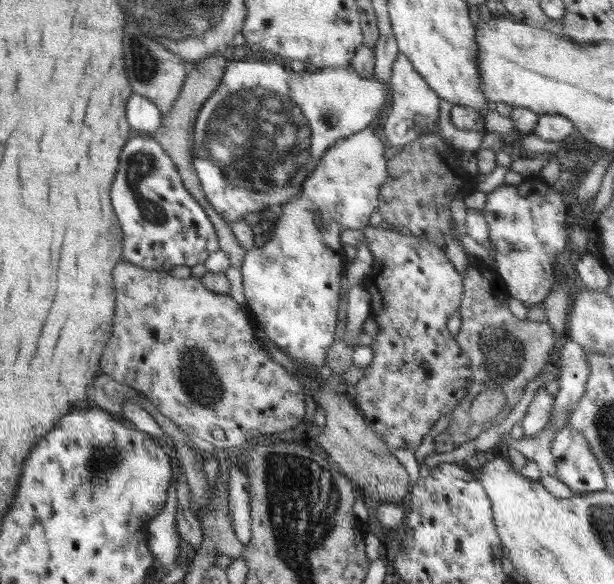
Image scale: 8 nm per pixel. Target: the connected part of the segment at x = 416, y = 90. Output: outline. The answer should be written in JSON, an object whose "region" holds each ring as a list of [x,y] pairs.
{"region":[[[399,52],[392,66],[390,85],[393,96],[393,105],[387,116],[382,118],[380,134],[388,146],[404,146],[427,135],[439,127],[439,100],[440,97],[427,85],[423,76],[419,74],[409,62],[405,54]]]}

